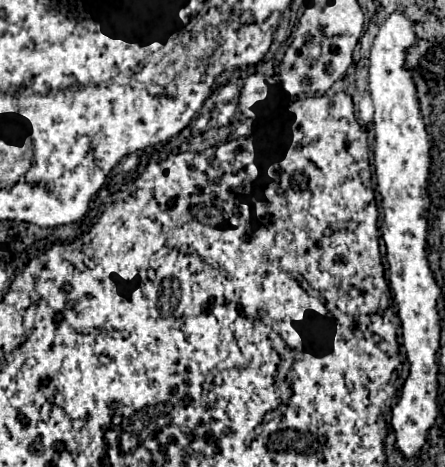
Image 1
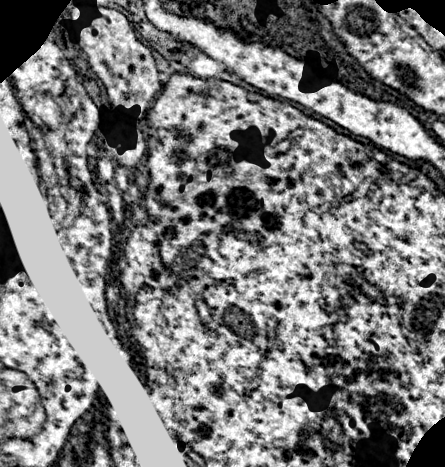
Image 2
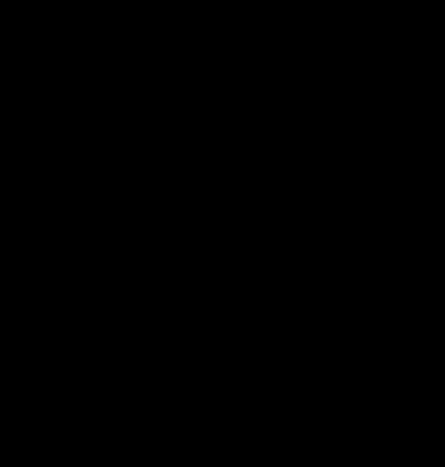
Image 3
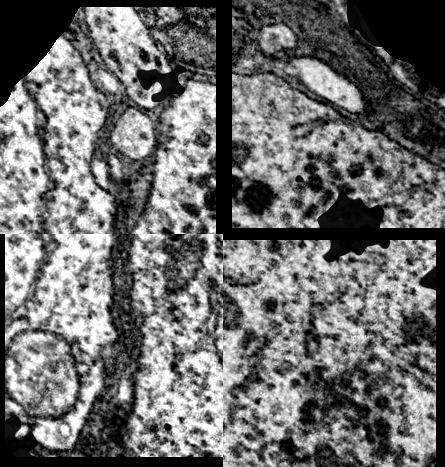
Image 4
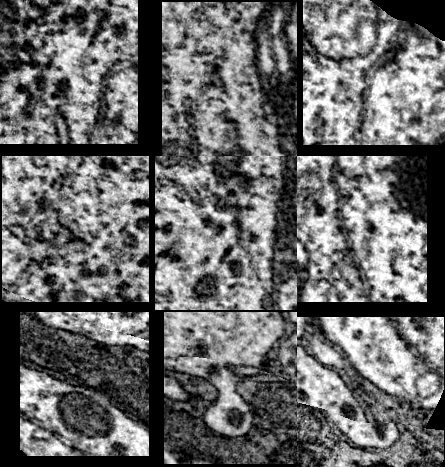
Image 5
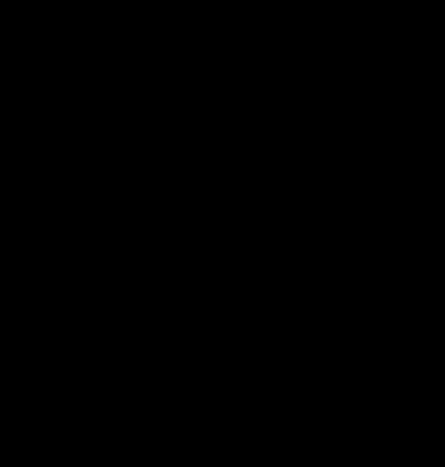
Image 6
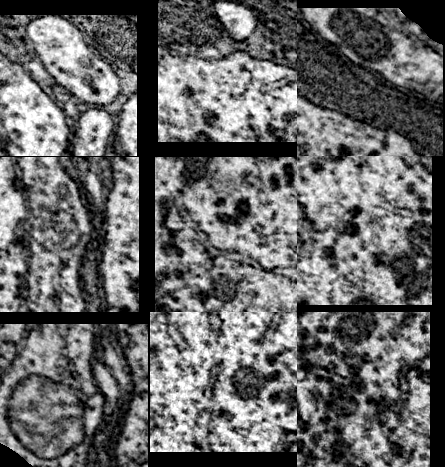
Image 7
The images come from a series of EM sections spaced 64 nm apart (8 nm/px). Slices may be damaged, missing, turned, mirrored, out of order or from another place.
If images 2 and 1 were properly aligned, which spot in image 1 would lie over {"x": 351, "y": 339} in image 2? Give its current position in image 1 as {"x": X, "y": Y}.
{"x": 219, "y": 389}

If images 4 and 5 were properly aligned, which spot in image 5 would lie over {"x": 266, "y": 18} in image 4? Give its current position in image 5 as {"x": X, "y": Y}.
{"x": 245, "y": 436}

